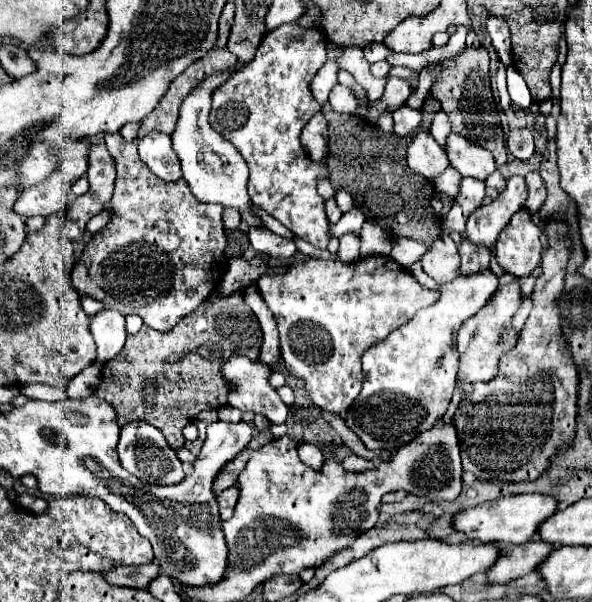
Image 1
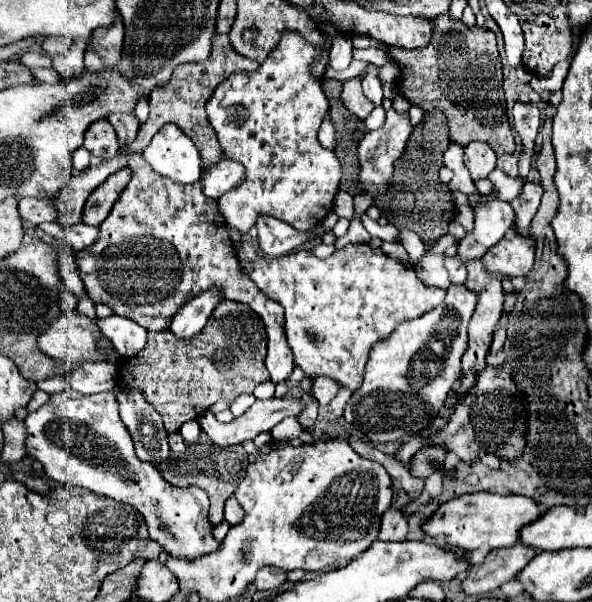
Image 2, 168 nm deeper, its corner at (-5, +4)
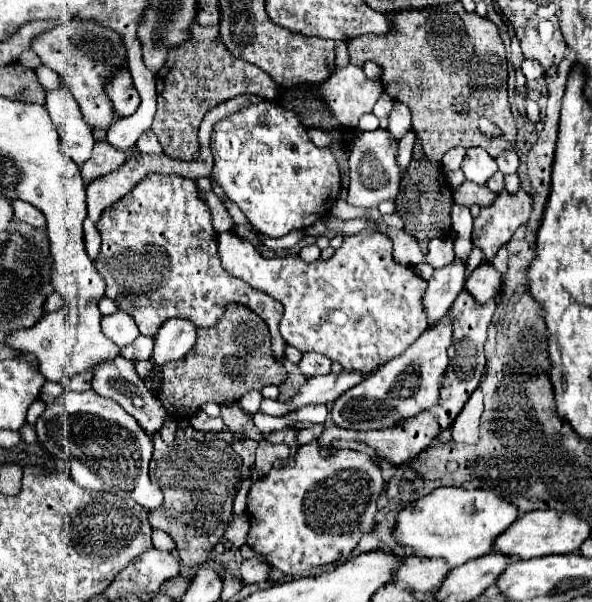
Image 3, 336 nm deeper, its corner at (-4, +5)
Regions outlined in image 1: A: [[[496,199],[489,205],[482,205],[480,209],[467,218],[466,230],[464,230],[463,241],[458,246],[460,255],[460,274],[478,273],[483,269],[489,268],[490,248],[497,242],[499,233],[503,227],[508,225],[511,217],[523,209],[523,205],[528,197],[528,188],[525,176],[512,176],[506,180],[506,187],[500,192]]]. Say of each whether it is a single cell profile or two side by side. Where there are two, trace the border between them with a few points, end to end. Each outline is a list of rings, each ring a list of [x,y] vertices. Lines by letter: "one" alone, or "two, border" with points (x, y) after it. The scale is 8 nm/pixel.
A: two, border (464, 236), (474, 244), (489, 248)

